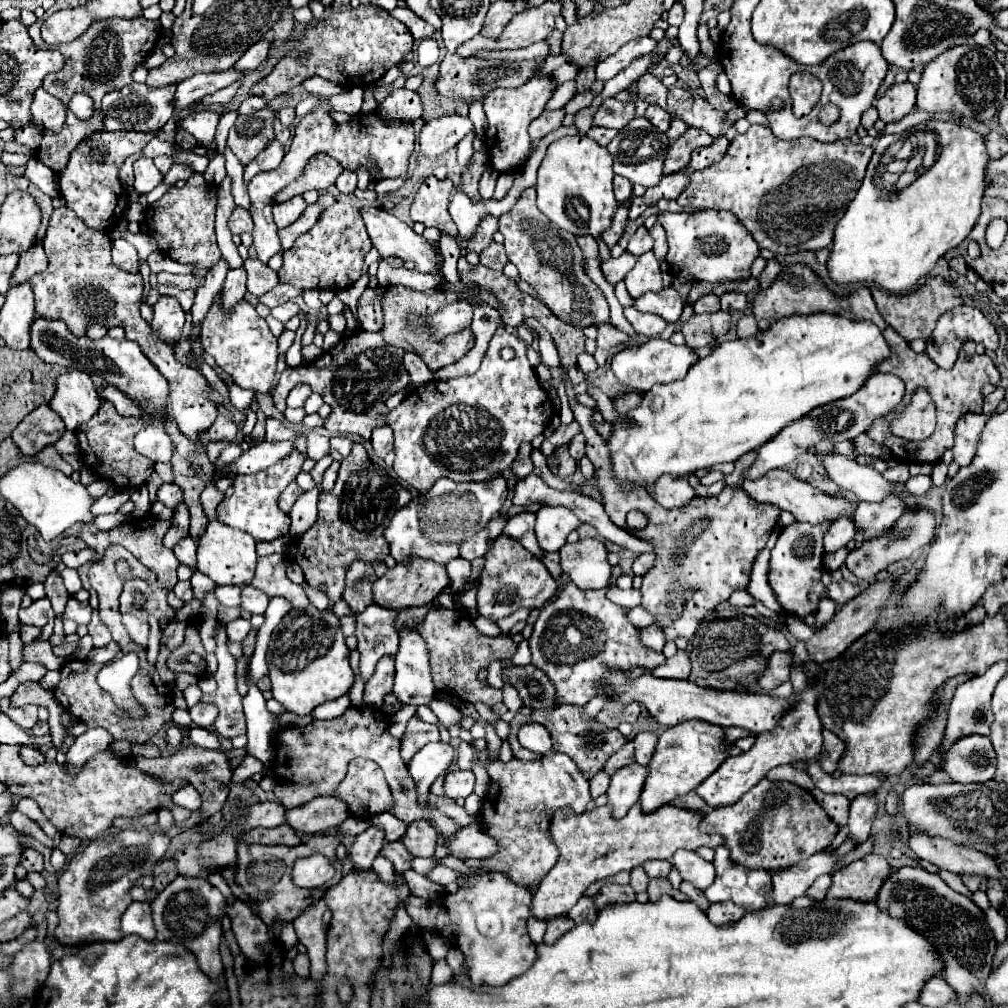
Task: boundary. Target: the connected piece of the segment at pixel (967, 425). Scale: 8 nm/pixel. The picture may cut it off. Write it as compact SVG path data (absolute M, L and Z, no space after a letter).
M968 412L966 416L962 416L962 420L958 420L954 428L954 446L952 446L954 462L958 462L960 466L968 466L972 462L984 424L986 416L974 412Z

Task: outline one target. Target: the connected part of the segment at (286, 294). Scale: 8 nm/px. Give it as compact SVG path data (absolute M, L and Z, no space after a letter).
M278 284L274 290L270 290L270 292L262 294L262 296L258 298L258 302L266 304L268 308L274 308L274 306L278 306L278 304L284 304L284 302L288 302L288 300L298 298L300 294L302 294L302 290L298 290L298 288L294 288L294 286Z

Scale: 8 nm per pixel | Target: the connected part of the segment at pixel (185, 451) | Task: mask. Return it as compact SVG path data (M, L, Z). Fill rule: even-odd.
M168 420L164 424L166 428L166 434L172 438L174 446L176 446L176 454L172 458L172 468L174 468L174 482L184 490L184 502L190 510L190 518L192 518L192 524L190 524L190 536L194 540L198 540L198 536L206 530L206 524L208 524L208 516L202 508L202 502L200 502L200 494L202 490L212 482L212 474L216 470L216 466L210 462L208 454L206 454L206 448L198 448L196 444L190 444L190 440L186 440L186 436L182 436L182 432L178 430L178 426L174 424L174 420Z

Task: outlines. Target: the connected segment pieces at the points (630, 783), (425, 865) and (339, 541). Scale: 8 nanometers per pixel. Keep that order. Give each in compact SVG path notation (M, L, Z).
M636 762L618 770L612 776L606 796L608 796L608 806L612 808L612 816L616 820L624 818L628 810L638 802L644 778L646 778L646 768Z
M414 858L412 860L412 870L416 870L418 874L428 874L430 868L434 868L438 864L436 858Z
M356 442L348 460L344 460L340 466L334 488L330 492L320 492L318 518L314 526L298 538L294 552L294 562L298 562L304 570L306 582L312 588L324 586L330 606L342 600L342 588L346 586L346 570L352 562L384 562L390 552L382 532L390 524L394 512L410 500L410 490L404 488L386 470L372 464L364 444Z

